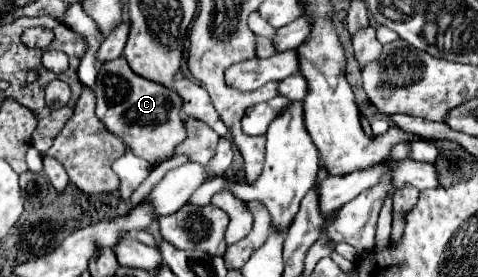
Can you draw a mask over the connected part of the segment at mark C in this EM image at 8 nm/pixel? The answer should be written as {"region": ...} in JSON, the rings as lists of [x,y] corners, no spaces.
{"region":[[[121,24],[119,30],[113,30],[111,34],[105,36],[101,48],[95,54],[97,64],[101,64],[95,82],[97,118],[107,126],[111,134],[121,138],[135,156],[157,166],[165,160],[171,160],[175,148],[187,138],[185,122],[181,120],[183,100],[173,88],[141,78],[129,68],[125,58],[119,58],[123,54],[125,40],[127,40],[127,24]]]}

